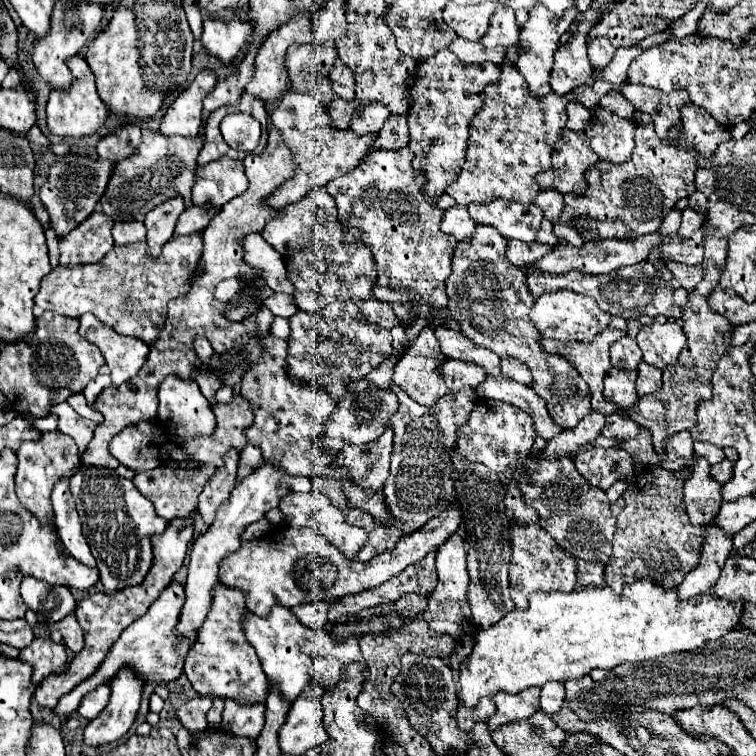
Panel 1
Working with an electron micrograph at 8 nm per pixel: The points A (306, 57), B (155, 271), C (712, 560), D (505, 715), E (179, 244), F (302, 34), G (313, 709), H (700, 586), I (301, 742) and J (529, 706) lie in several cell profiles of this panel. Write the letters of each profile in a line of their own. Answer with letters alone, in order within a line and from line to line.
A
B E
C H
D J
F
G I

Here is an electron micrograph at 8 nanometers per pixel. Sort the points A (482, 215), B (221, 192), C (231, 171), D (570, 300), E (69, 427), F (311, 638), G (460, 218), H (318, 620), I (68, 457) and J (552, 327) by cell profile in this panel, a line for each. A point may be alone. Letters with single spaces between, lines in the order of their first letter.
A
B C
D J
E
F
G
H
I

